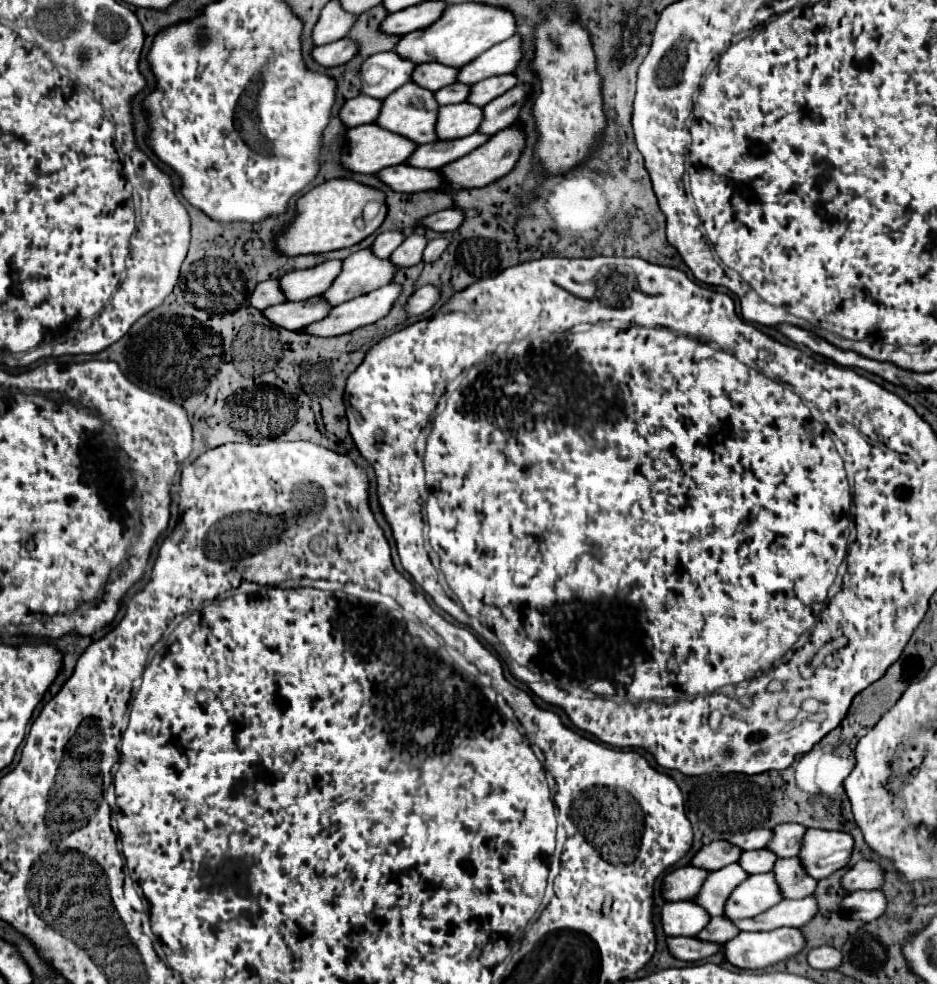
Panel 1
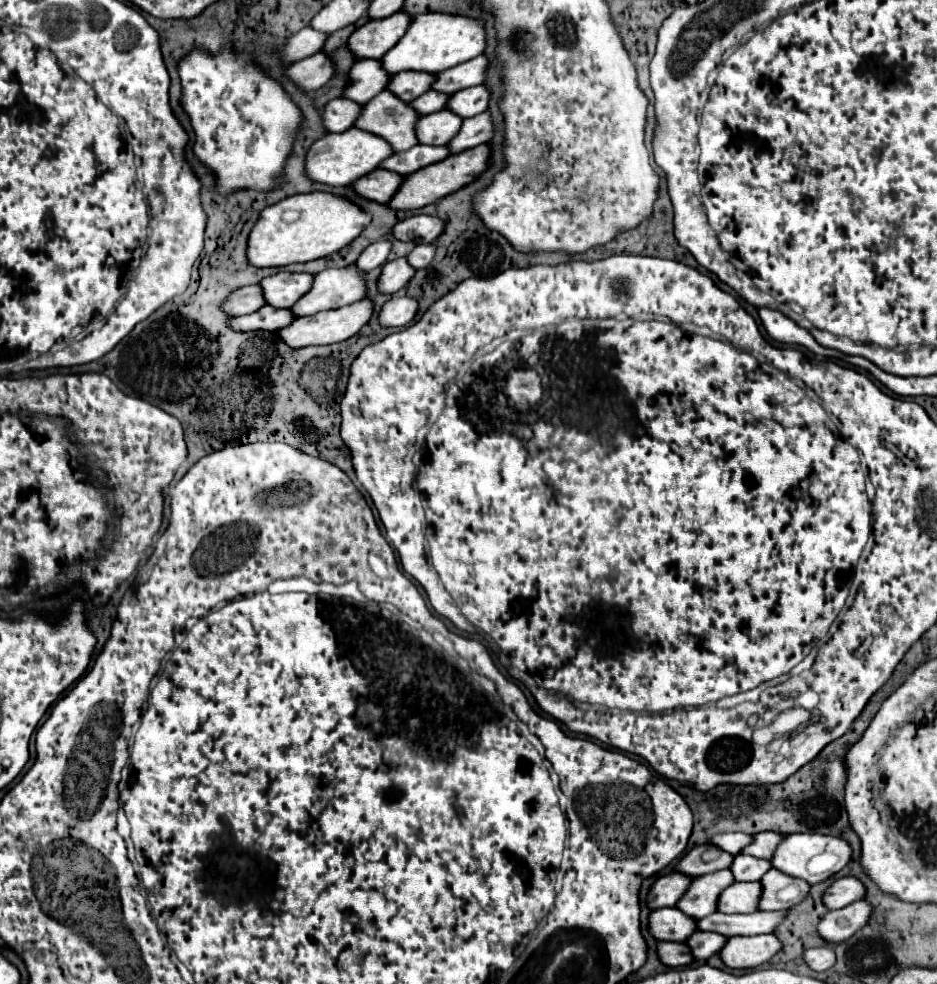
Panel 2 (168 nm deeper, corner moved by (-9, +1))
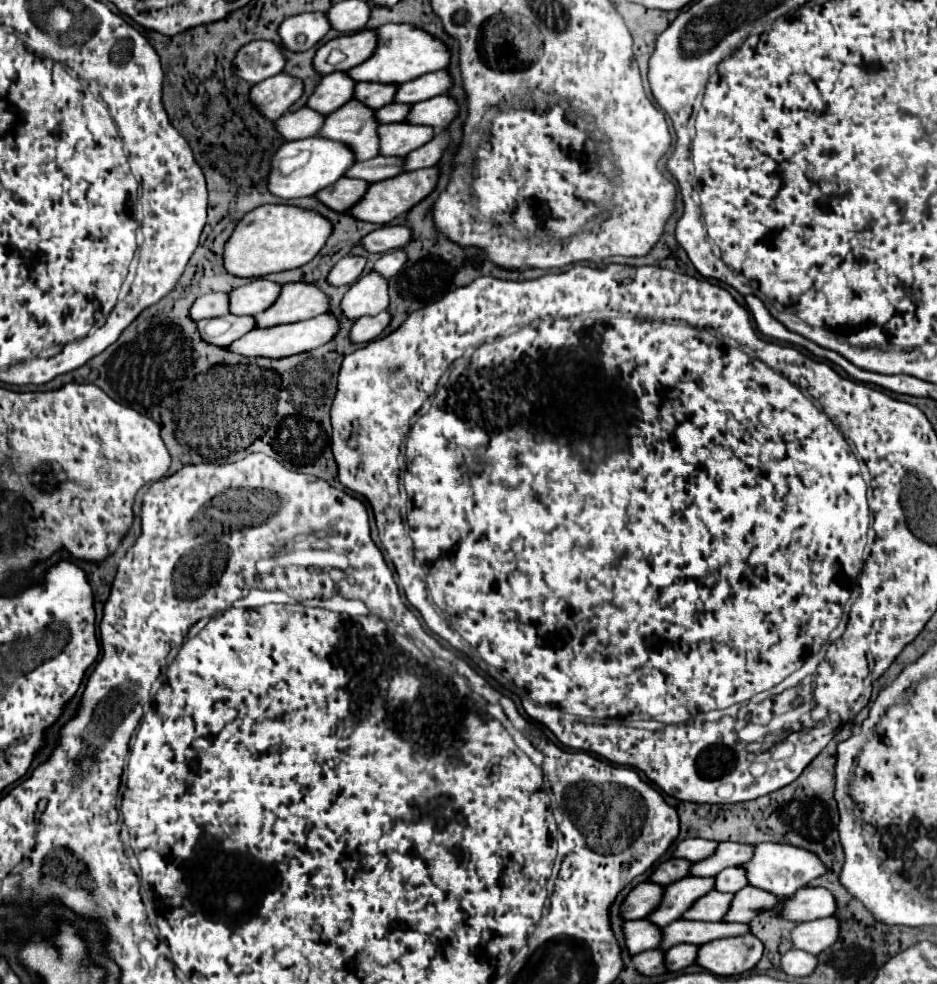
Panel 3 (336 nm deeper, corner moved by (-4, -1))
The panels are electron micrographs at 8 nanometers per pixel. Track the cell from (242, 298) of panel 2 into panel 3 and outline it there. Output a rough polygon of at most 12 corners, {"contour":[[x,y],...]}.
{"contour":[[209,293],[191,307],[191,319],[229,313],[229,293]]}

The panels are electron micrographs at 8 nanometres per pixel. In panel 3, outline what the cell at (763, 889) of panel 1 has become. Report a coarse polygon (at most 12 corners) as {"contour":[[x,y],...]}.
{"contour":[[713,889],[683,915],[683,919],[721,921],[733,893]]}

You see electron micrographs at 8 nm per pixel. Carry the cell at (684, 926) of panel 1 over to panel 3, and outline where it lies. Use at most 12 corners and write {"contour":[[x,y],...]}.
{"contour":[[647,919],[625,921],[631,955],[657,949],[661,927]]}

